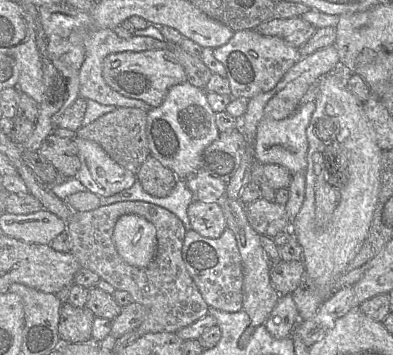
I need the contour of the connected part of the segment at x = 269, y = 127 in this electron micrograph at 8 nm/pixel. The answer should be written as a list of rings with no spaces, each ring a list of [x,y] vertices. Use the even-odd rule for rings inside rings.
[[[309,101],[300,104],[292,115],[282,120],[263,118],[257,126],[254,139],[255,160],[262,165],[277,164],[283,166],[292,175],[297,172],[304,172],[307,168],[306,156],[308,151],[306,129],[314,110],[314,101]]]

